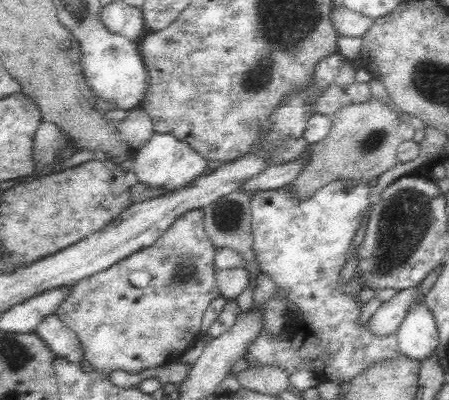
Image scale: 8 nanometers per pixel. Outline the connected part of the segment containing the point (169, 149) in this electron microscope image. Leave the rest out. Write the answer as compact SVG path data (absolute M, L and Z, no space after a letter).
M155 132L145 144L135 150L132 170L140 182L151 184L152 186L166 186L167 188L184 187L191 184L199 174L205 174L211 168L211 164L197 154L191 147L175 136L165 133Z

